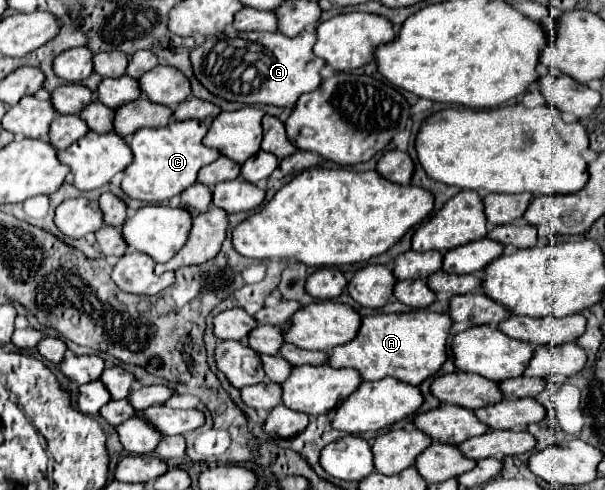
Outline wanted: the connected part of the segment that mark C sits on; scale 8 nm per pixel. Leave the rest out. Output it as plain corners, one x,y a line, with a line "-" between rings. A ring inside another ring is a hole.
170,120
162,128
136,130
130,142
134,160
124,170
124,180
120,184
124,194
128,198
136,198
142,202
152,202
152,204
164,202
176,194
182,194
188,186
196,182
198,170
220,156
218,150
206,148
202,144
206,130
208,130
208,124
200,120
184,120
184,122

